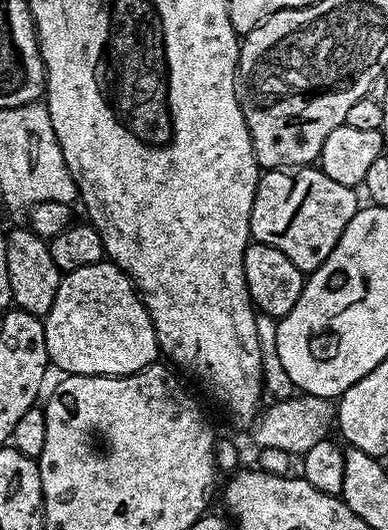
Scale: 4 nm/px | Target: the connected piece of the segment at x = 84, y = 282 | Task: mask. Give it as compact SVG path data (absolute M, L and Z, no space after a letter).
M101 262L94 266L78 266L78 270L61 275L54 306L43 317L46 350L49 361L61 368L61 373L73 376L132 376L143 372L158 356L156 331L144 304L140 301L132 279L117 264Z

